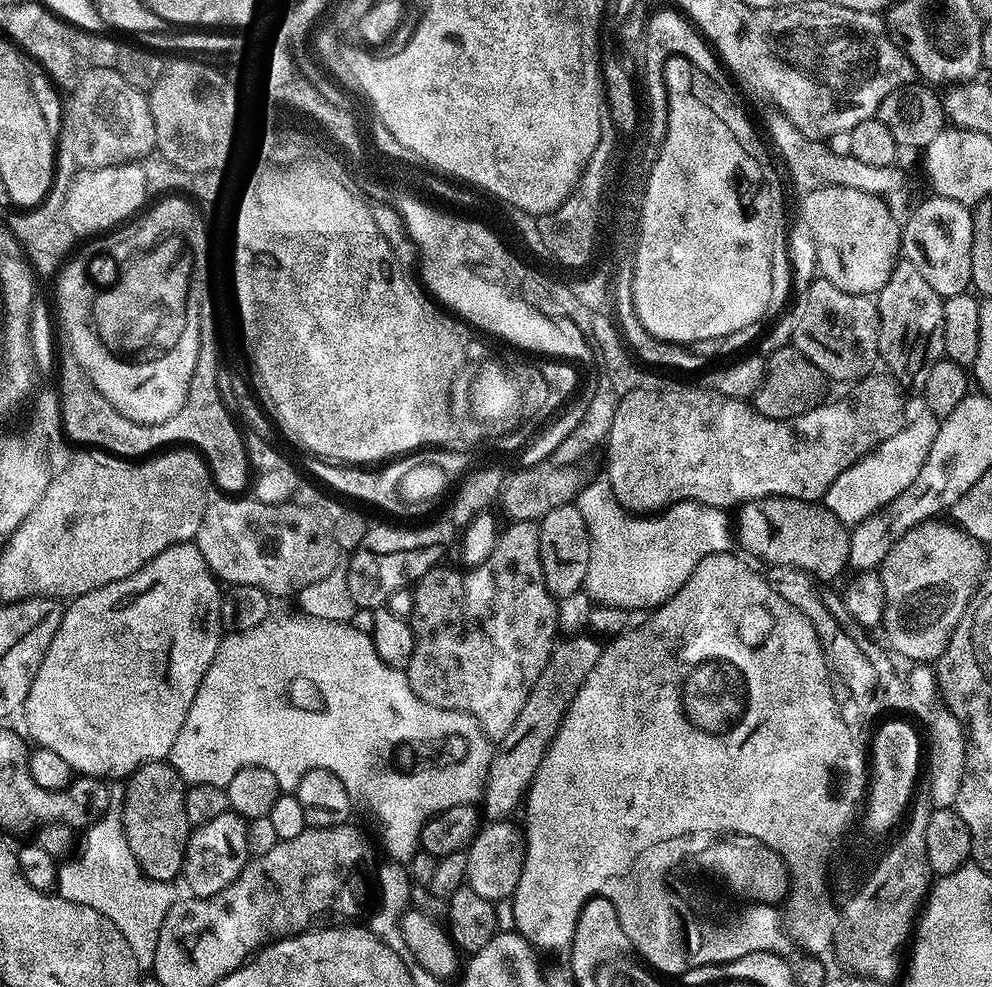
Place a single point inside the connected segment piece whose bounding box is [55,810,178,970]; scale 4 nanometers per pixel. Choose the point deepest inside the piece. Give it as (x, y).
(106, 877)

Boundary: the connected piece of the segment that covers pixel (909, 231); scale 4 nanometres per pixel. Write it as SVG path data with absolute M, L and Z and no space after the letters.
M935 194L929 195L929 200L918 205L916 209L905 219L900 233L900 250L903 259L914 262L918 270L930 282L930 287L942 297L947 298L954 294L962 294L969 291L972 283L970 274L970 246L974 242L974 215L973 209L962 202L954 202L954 198L946 198Z

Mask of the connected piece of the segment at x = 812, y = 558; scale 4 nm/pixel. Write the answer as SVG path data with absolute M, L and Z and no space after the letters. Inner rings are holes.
M773 496L759 502L745 504L739 509L740 524L738 520L738 538L744 542L744 548L761 556L765 565L785 564L798 566L802 570L811 572L817 581L832 580L840 571L848 568L848 555L850 554L850 528L843 524L829 508L823 503L806 500L791 500L785 496Z

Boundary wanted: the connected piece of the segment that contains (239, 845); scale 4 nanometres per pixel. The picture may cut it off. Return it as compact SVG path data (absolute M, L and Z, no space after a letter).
M230 810L226 814L218 814L218 818L214 818L214 822L206 822L191 829L184 855L182 880L188 883L188 888L192 891L189 893L193 897L213 896L218 894L218 890L226 890L226 886L230 886L230 882L234 882L240 877L240 871L248 865L249 859L246 846L246 821L243 816L238 816Z

